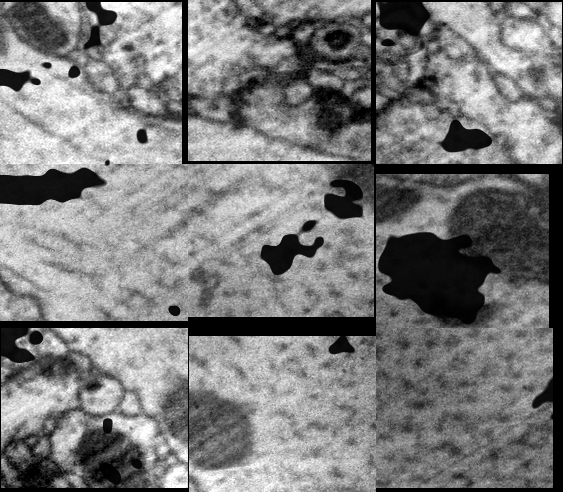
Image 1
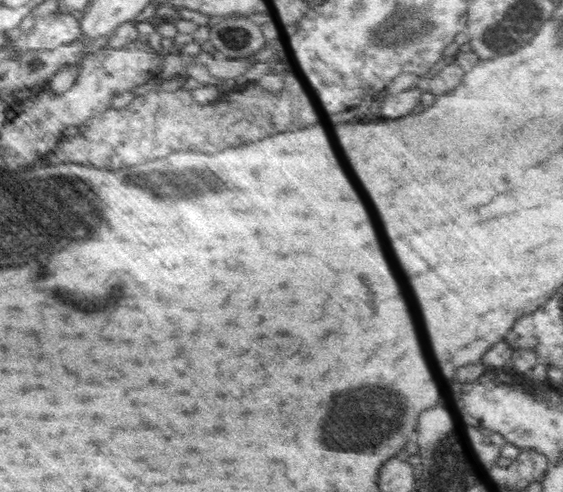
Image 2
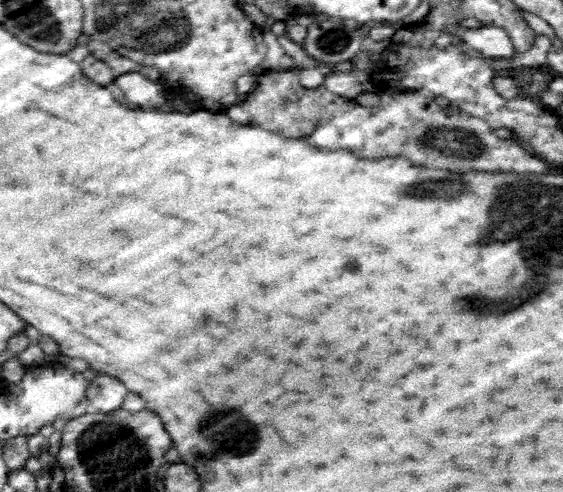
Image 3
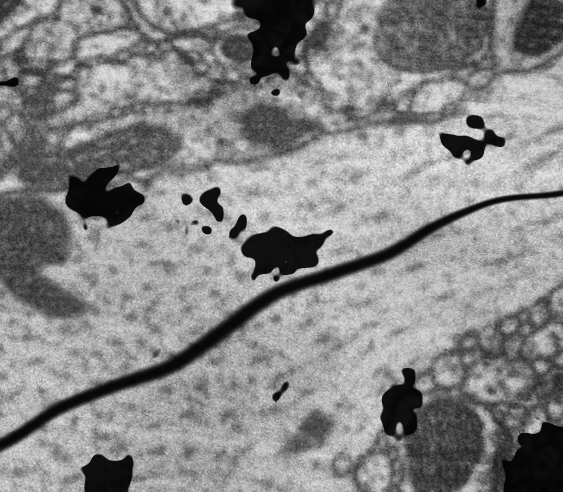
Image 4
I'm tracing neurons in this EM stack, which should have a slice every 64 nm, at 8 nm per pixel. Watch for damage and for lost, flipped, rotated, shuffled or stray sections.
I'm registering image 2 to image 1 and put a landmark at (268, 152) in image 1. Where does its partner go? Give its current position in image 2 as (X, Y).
(306, 148)

